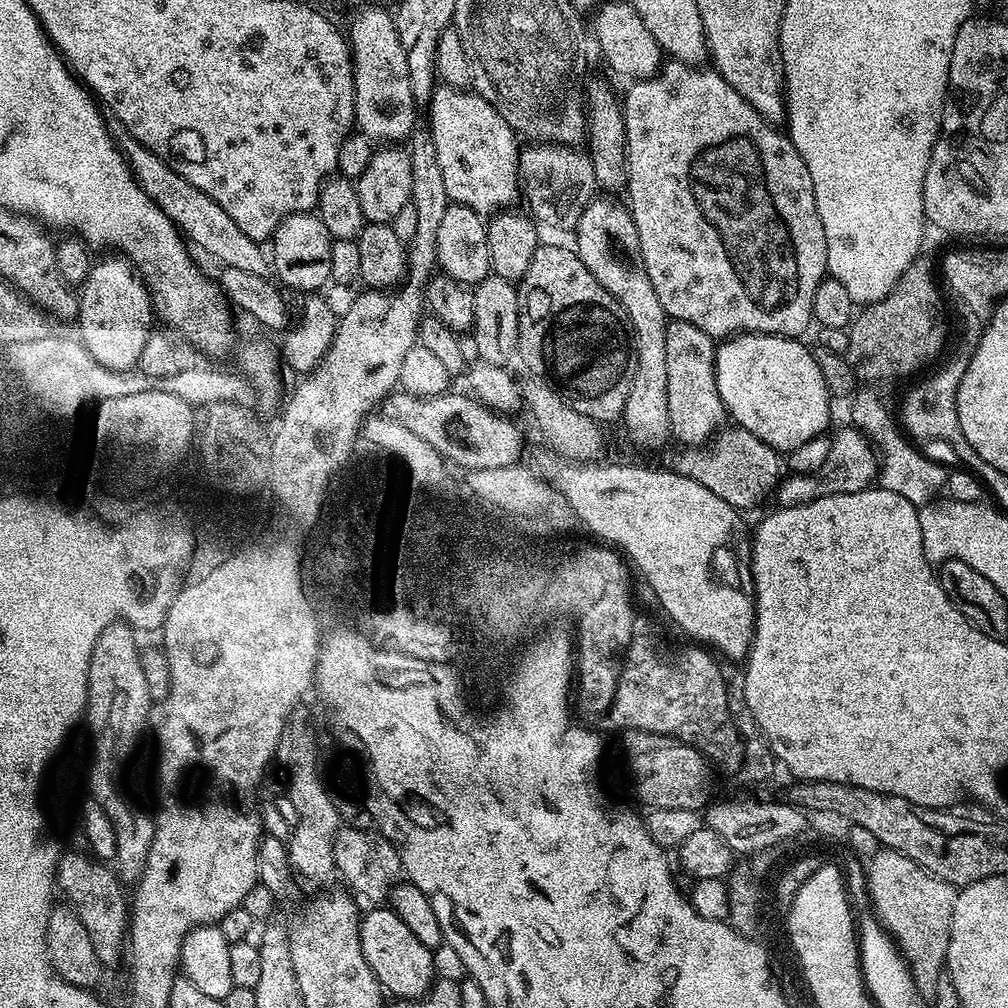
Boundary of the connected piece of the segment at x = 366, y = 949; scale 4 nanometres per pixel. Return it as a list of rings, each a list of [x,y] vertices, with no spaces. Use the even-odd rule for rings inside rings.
[[[372,906],[360,918],[360,934],[362,954],[369,963],[370,970],[377,976],[383,991],[392,998],[402,1000],[417,1000],[427,994],[437,979],[436,960],[433,949],[422,946],[418,938],[410,931],[410,926],[402,922],[388,906]]]

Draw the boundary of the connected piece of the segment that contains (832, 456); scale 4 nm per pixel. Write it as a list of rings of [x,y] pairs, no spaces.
[[[847,426],[837,436],[833,435],[831,442],[830,454],[826,454],[826,462],[822,462],[818,470],[801,476],[788,474],[781,479],[774,492],[774,500],[779,507],[793,508],[823,496],[860,492],[877,479],[877,455],[869,439],[858,428]]]

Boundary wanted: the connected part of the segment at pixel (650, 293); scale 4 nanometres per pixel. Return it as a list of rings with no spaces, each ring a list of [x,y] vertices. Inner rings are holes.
[[[593,198],[578,218],[574,229],[576,244],[574,251],[582,258],[586,270],[594,274],[594,278],[622,306],[630,329],[630,339],[634,349],[632,365],[632,381],[630,394],[626,394],[626,406],[622,417],[622,425],[628,431],[628,436],[636,444],[644,448],[656,448],[670,440],[670,425],[668,422],[668,399],[666,398],[666,330],[670,317],[662,310],[662,302],[658,302],[658,294],[654,286],[650,286],[650,278],[644,269],[640,257],[638,230],[632,221],[632,213],[623,203],[616,200],[600,200]]]

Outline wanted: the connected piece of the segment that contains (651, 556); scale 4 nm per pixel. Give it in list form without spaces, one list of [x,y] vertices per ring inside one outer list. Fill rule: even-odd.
[[[564,462],[556,472],[555,488],[568,499],[577,521],[596,535],[593,537],[615,546],[631,561],[635,571],[640,571],[652,587],[665,614],[690,636],[688,638],[715,650],[720,656],[743,661],[752,647],[752,635],[756,633],[752,550],[749,529],[748,532],[744,529],[744,520],[740,517],[743,515],[722,502],[718,494],[710,494],[706,486],[698,486],[694,478],[667,470],[639,468],[636,464],[604,463]]]

